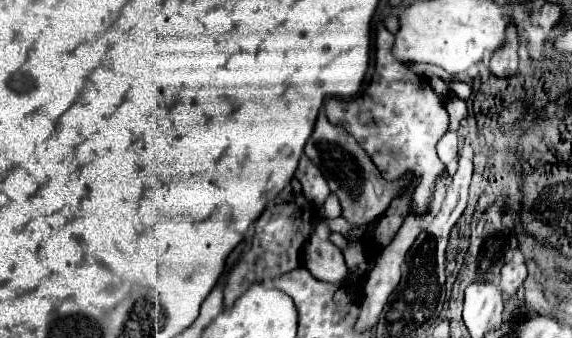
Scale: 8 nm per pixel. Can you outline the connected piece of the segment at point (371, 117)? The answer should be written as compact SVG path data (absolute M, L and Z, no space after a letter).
M377 26L375 72L369 86L361 96L355 96L351 100L329 98L325 102L325 112L331 124L343 126L359 142L359 146L369 154L385 180L397 180L407 170L413 170L415 176L421 176L421 184L413 190L411 212L423 214L433 208L431 190L439 174L445 170L443 162L437 156L435 144L447 132L449 114L441 106L439 96L433 92L431 84L393 58L393 42L395 36L385 26Z

